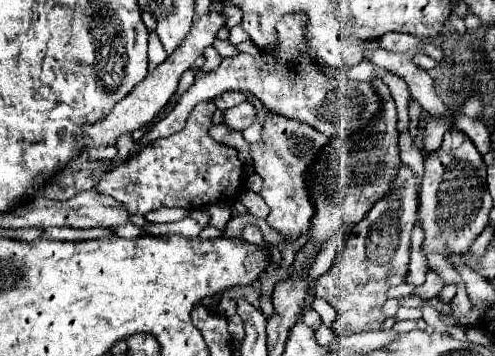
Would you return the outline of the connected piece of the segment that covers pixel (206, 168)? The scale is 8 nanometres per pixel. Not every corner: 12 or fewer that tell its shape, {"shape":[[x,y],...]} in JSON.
{"shape":[[213,102],[93,190],[141,216],[237,200],[243,164]]}

